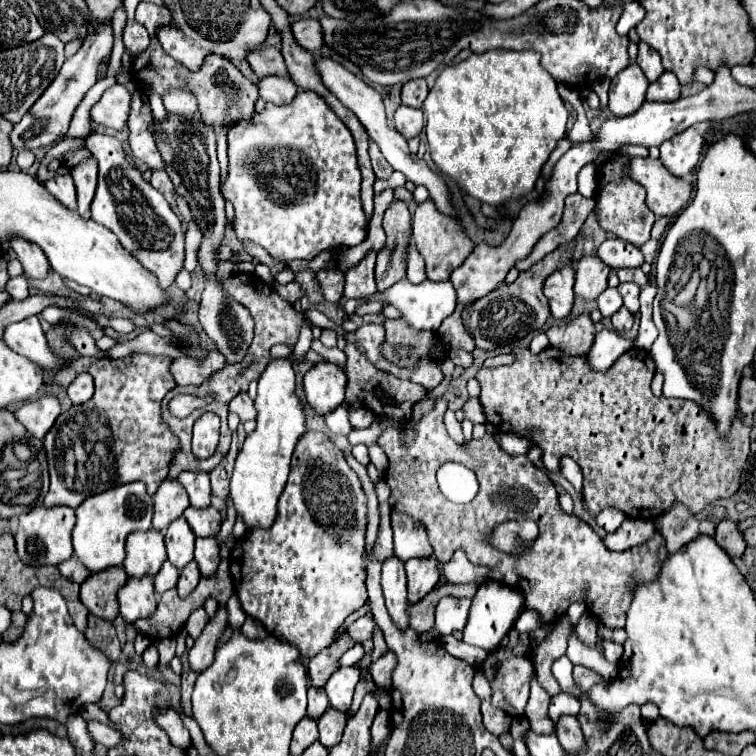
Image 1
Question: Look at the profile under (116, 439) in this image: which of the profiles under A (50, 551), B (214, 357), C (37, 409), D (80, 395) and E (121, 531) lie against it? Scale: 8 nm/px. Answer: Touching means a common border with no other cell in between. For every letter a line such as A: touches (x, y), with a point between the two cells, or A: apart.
A: touches (57, 505)
B: touches (171, 372)
C: touches (51, 426)
D: touches (94, 390)
E: touches (118, 486)

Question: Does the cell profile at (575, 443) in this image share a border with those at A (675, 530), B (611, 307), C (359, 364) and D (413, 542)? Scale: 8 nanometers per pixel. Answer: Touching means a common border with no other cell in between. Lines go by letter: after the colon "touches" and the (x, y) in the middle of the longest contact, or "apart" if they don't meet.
A: touches (673, 505)
B: apart
C: touches (492, 426)
D: apart

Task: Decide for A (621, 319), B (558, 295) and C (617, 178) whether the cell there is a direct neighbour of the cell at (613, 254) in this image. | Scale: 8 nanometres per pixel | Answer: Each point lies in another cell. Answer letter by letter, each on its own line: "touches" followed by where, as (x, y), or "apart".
A: apart
B: apart
C: touches (627, 241)

